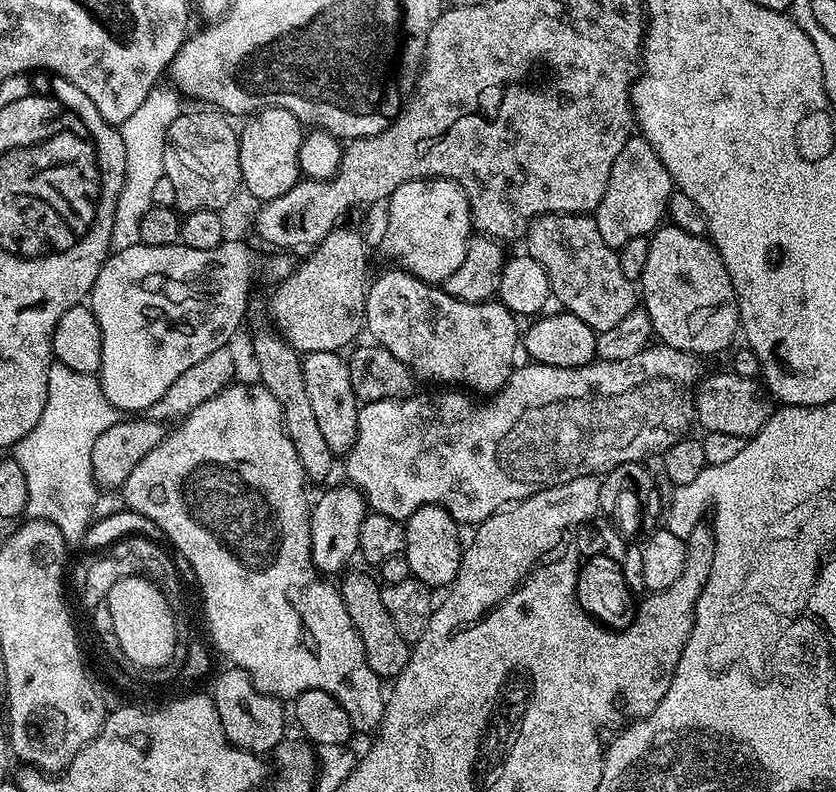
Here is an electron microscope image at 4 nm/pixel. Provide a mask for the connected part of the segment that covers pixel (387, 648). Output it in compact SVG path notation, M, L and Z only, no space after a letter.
M348 570L343 573L338 587L342 602L346 604L346 611L350 614L350 620L354 628L362 638L362 645L365 650L366 660L370 669L381 678L394 678L404 669L408 661L410 642L398 634L394 621L390 619L390 613L382 602L382 584L375 575L368 572L352 572Z

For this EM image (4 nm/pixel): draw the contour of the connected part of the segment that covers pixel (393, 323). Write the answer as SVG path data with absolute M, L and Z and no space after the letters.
M388 266L385 272L375 273L368 286L368 297L364 303L366 332L375 343L380 344L398 362L406 362L412 375L421 381L429 380L432 386L459 386L473 393L491 394L506 386L508 364L508 319L510 313L501 302L471 304L452 297L443 287L422 281L406 269Z

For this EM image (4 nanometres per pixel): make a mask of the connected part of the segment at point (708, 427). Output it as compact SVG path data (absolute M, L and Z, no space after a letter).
M731 370L705 375L695 393L696 419L704 432L738 434L745 438L755 436L772 416L773 401L759 379L742 378Z

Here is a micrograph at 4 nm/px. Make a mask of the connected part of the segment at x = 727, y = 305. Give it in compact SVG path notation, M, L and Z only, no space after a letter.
M675 226L657 228L649 239L646 266L638 281L638 296L652 323L655 339L661 344L701 358L709 358L715 352L727 353L737 343L735 340L736 336L738 340L741 326L734 282L718 250L704 236L695 236Z

